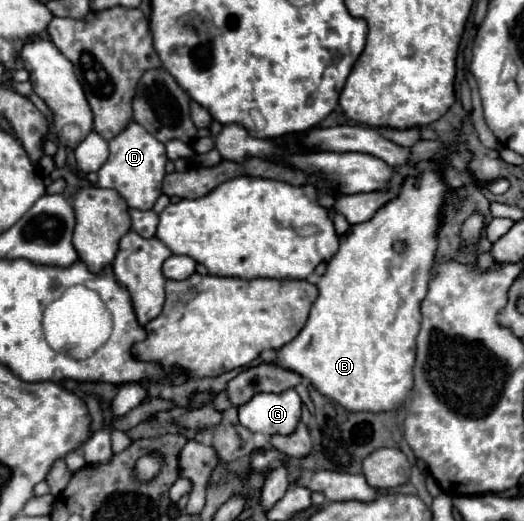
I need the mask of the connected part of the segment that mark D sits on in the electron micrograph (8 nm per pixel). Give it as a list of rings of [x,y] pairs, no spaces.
[[[131,121],[123,133],[109,141],[109,153],[109,159],[97,171],[97,185],[103,189],[115,189],[133,209],[151,209],[157,197],[161,195],[161,185],[165,177],[165,145],[159,143],[141,125]]]

